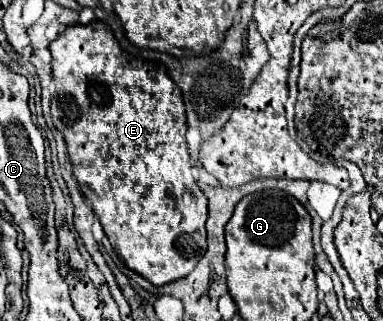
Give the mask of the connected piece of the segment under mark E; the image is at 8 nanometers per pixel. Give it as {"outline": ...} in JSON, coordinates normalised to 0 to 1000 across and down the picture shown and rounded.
{"outline":[[[264,62],[222,81],[175,81],[170,100],[133,131],[128,156],[138,168],[133,199],[144,255],[133,312],[138,386],[175,442],[191,548],[269,698],[295,779],[332,835],[405,891],[488,860],[540,785],[540,611],[499,542],[483,436],[483,324],[467,268],[457,268],[420,193],[326,174],[290,87]]]}

